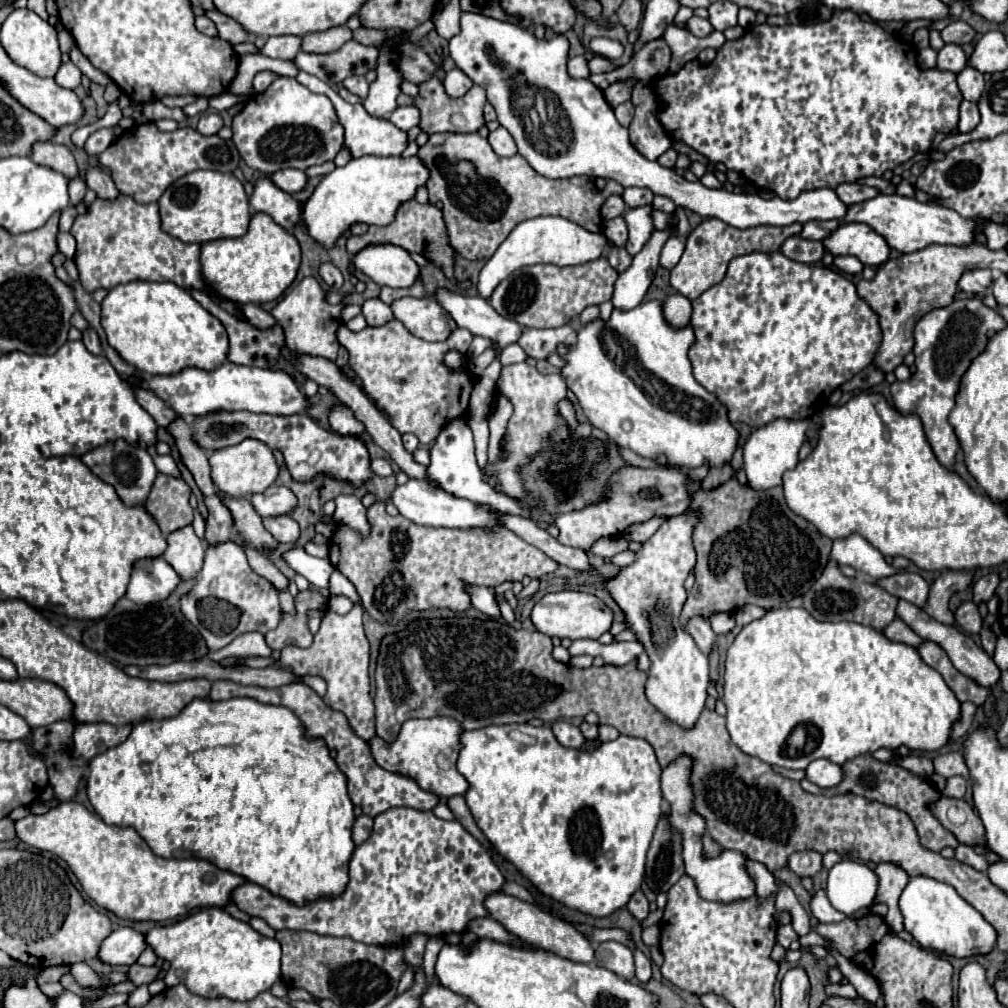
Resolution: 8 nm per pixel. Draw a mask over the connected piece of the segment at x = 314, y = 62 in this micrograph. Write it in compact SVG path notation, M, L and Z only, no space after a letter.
M351 40L345 46L341 46L337 52L329 52L329 54L299 52L293 62L297 64L299 70L317 76L329 86L339 86L349 76L357 76L373 70L375 60L377 60L375 46L363 46Z

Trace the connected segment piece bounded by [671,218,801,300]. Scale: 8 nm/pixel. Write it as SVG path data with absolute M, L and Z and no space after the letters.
M717 218L703 220L685 240L685 252L679 260L679 264L671 270L671 286L687 296L689 300L699 298L707 288L719 284L725 278L725 270L729 262L735 256L745 256L751 252L777 252L781 244L789 238L801 232L801 224L789 224L789 226L757 226L757 228L747 228L739 230L733 228Z

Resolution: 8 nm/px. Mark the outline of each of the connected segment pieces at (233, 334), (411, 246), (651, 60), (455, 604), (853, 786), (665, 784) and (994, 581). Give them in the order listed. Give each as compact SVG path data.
M189 288L187 290L203 308L207 308L215 318L221 320L221 324L227 328L227 334L229 334L229 360L233 360L235 364L245 364L245 366L259 366L259 368L269 368L277 358L279 358L279 350L281 346L285 344L285 336L283 336L283 330L277 326L277 328L271 328L271 330L259 330L259 328L253 328L251 324L243 322L243 320L237 320L235 316L231 316L229 312L225 312L219 304L215 304L203 290L195 290L195 288Z
M409 200L409 204L401 204L401 208L397 210L397 216L393 220L393 224L385 226L385 228L377 228L377 226L369 226L369 232L363 236L351 236L347 240L347 252L351 256L359 254L363 248L367 246L377 246L377 244L393 244L393 246L401 246L407 252L417 252L423 254L425 258L429 258L433 264L439 264L445 272L447 278L453 276L453 248L449 246L449 240L445 240L445 222L443 222L443 214L439 208L435 208L433 204L419 204L415 200Z
M651 40L649 44L645 44L633 60L629 60L629 64L625 66L619 66L611 72L603 72L603 74L591 74L589 80L605 90L611 82L617 82L617 80L625 80L625 76L633 76L641 82L649 82L649 80L655 80L659 76L663 76L669 68L669 60L671 60L671 52L669 52L669 46L665 44L665 40Z
M375 502L375 504L367 510L367 518L369 518L369 522L371 522L371 526L373 526L373 532L371 532L371 536L369 536L367 540L361 540L361 538L357 536L357 532L351 530L351 528L347 528L347 526L339 526L339 528L337 528L335 536L329 540L329 560L331 560L331 564L335 564L335 568L355 586L355 590L357 590L357 594L359 594L359 598L361 598L361 604L363 604L363 608L369 612L369 616L371 616L373 620L381 622L381 624L391 624L391 626L395 626L395 624L399 624L399 622L405 618L405 614L409 614L411 610L449 608L449 610L453 610L453 612L465 612L465 610L471 608L471 594L467 594L467 586L487 586L487 588L495 588L495 586L503 584L505 580L515 580L515 582L517 582L517 580L523 580L523 576L543 578L543 576L555 572L557 566L559 566L559 564L557 564L555 560L551 560L545 552L541 552L539 548L533 548L531 544L527 544L525 540L521 540L519 536L515 536L513 532L509 532L507 528L501 528L501 526L495 526L495 528L491 528L491 530L483 530L483 528L465 528L465 530L463 530L463 528L419 526L419 524L415 524L415 522L403 518L403 516L389 516L389 514L385 512L385 504L381 504L381 502Z
M869 754L865 756L857 756L857 760L849 760L843 764L843 782L837 786L837 788L819 788L817 784L809 782L809 780L801 780L801 786L803 790L811 792L811 794L823 794L823 796L839 796L839 794L847 794L847 792L853 792L853 794L859 794L867 800L877 800L881 804L887 804L887 806L893 806L905 814L909 814L909 818L913 820L915 828L917 828L917 834L919 834L919 842L923 848L931 850L931 852L939 852L941 848L945 846L951 846L955 848L959 842L957 838L945 830L941 826L941 822L931 814L931 810L927 808L929 802L937 800L939 792L923 778L903 770L901 766L893 766L893 764L885 764L885 762L879 762L875 758L871 758Z
M679 754L667 768L663 768L663 776L661 776L661 792L669 804L669 816L667 816L669 828L681 834L681 844L683 844L681 854L685 862L685 874L695 880L699 896L705 900L713 900L721 904L749 900L751 896L755 896L755 880L747 872L749 858L739 850L721 850L721 854L715 858L707 858L703 852L703 836L707 834L707 824L705 818L695 810L695 796L691 786L693 764L695 764L693 756Z
M995 572L981 576L975 584L973 584L973 602L981 604L981 602L989 602L993 598L993 592L999 584L999 576Z

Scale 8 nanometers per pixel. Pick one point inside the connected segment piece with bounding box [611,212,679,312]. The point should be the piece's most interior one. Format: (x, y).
(632, 284)

